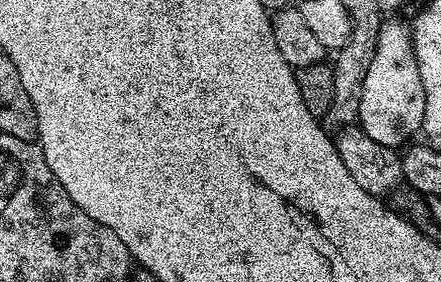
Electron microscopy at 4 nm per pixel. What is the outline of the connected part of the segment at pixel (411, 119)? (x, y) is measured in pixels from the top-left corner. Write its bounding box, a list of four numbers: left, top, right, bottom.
[358,21,425,148]

